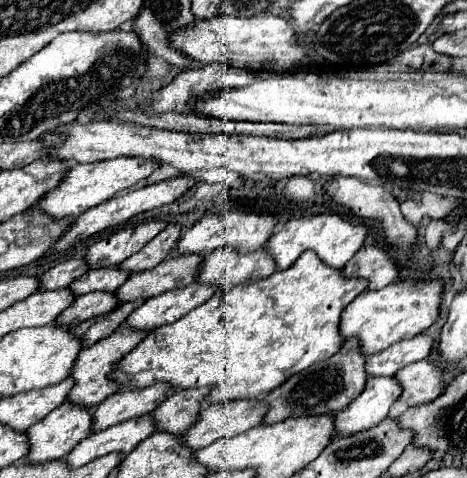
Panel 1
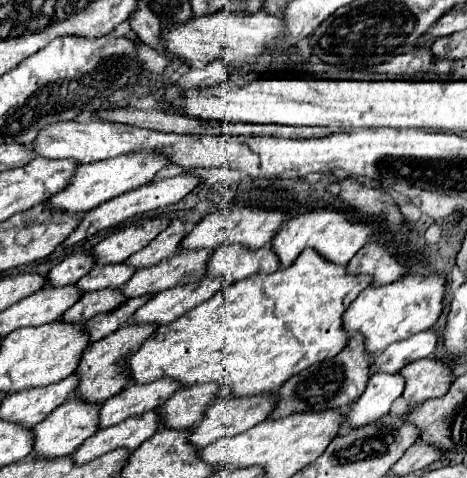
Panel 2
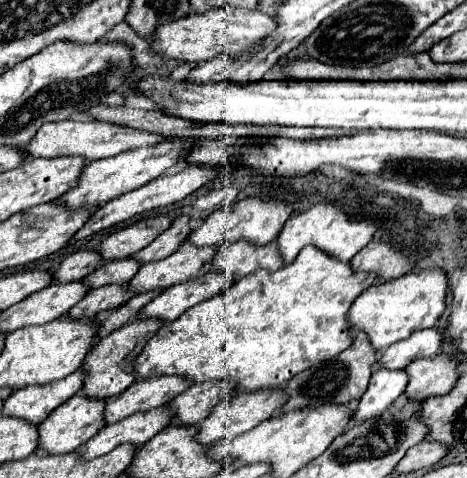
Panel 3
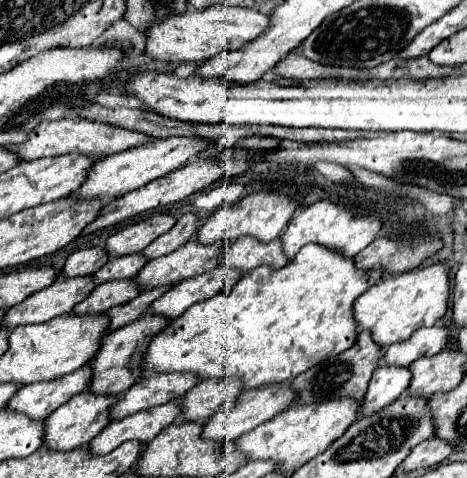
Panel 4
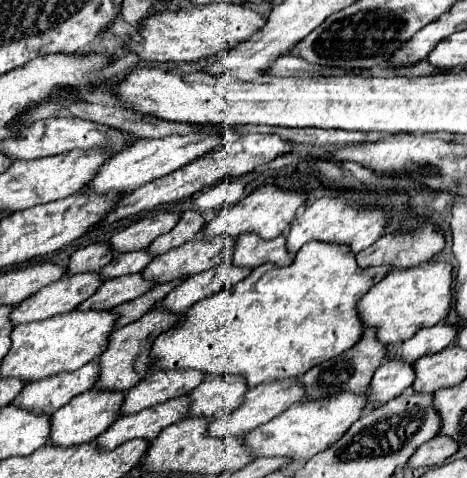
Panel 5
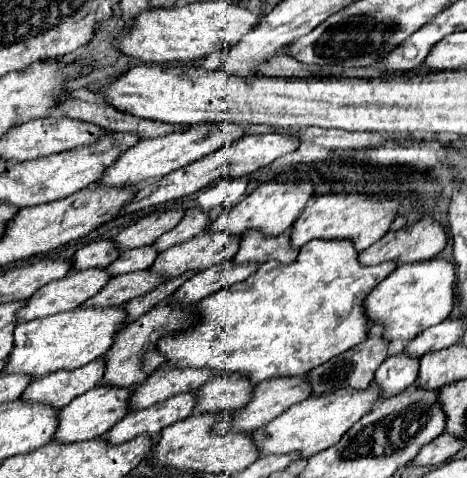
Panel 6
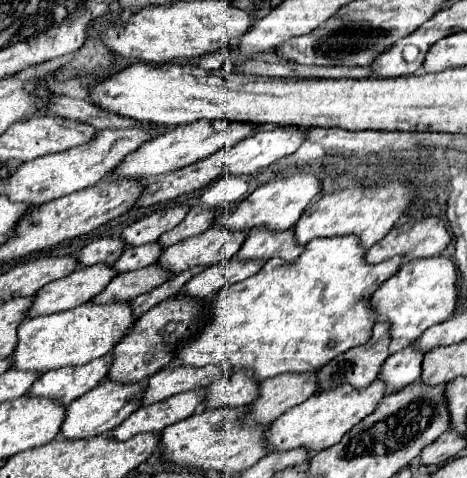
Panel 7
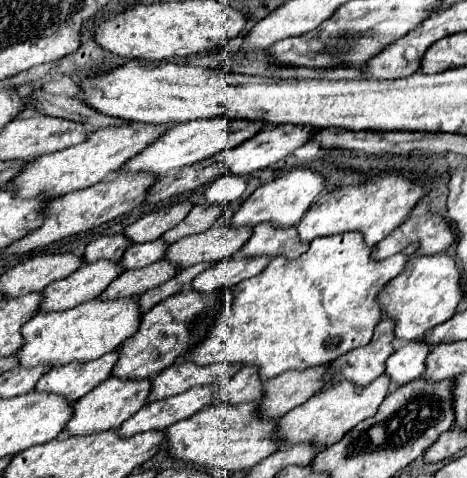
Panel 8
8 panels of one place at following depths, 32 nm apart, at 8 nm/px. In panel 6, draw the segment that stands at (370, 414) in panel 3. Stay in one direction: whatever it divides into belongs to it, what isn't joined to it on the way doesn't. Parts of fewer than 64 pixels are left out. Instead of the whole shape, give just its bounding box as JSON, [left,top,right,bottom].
[374,354,418,398]

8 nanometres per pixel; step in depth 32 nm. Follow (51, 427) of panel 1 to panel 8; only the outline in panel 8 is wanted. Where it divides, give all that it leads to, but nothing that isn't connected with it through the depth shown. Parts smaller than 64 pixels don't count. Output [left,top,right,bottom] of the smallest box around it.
[64,378,150,436]

